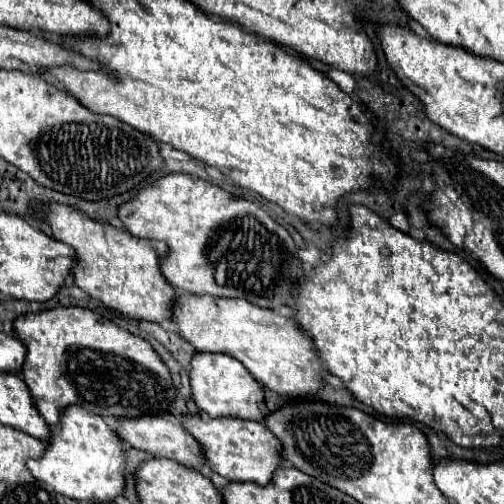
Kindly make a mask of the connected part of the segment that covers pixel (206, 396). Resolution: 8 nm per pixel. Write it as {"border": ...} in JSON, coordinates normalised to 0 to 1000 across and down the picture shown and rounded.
{"border":[[[387,700],[379,712],[375,756],[383,796],[415,827],[474,827],[498,835],[522,831],[522,815],[514,808],[522,796],[518,760],[506,756],[506,748],[470,712],[438,700]]]}

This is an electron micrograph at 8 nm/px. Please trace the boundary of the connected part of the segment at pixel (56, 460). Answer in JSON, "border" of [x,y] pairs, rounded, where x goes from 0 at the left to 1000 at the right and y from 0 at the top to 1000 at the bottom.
{"border":[[[141,804],[121,823],[121,843],[89,879],[81,911],[58,911],[58,935],[97,958],[113,978],[149,994],[220,998],[244,978],[244,879],[208,835],[165,808]]]}

